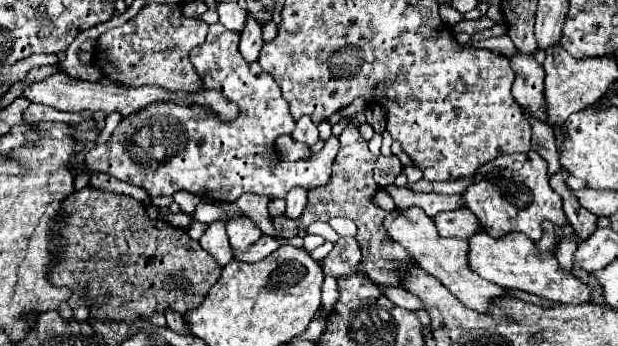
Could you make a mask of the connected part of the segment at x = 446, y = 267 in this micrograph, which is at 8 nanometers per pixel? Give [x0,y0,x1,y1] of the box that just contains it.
[384,207,504,313]

